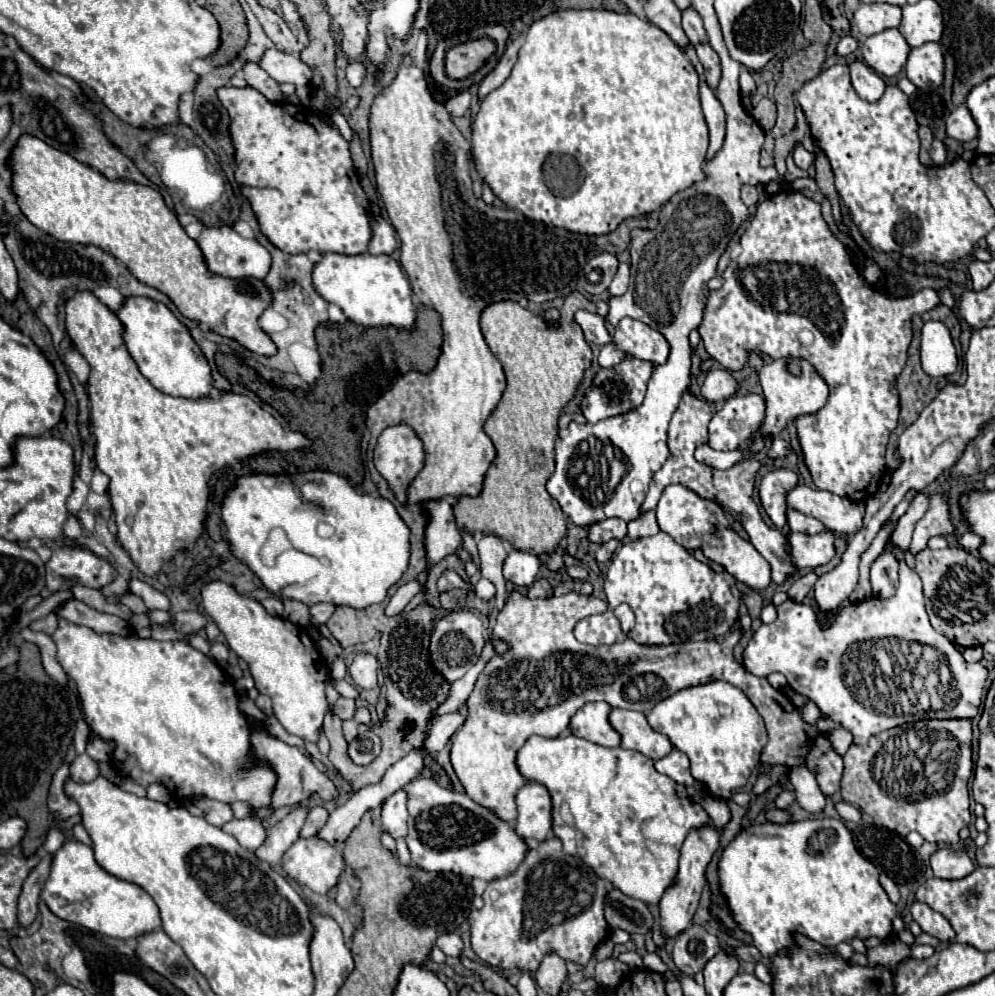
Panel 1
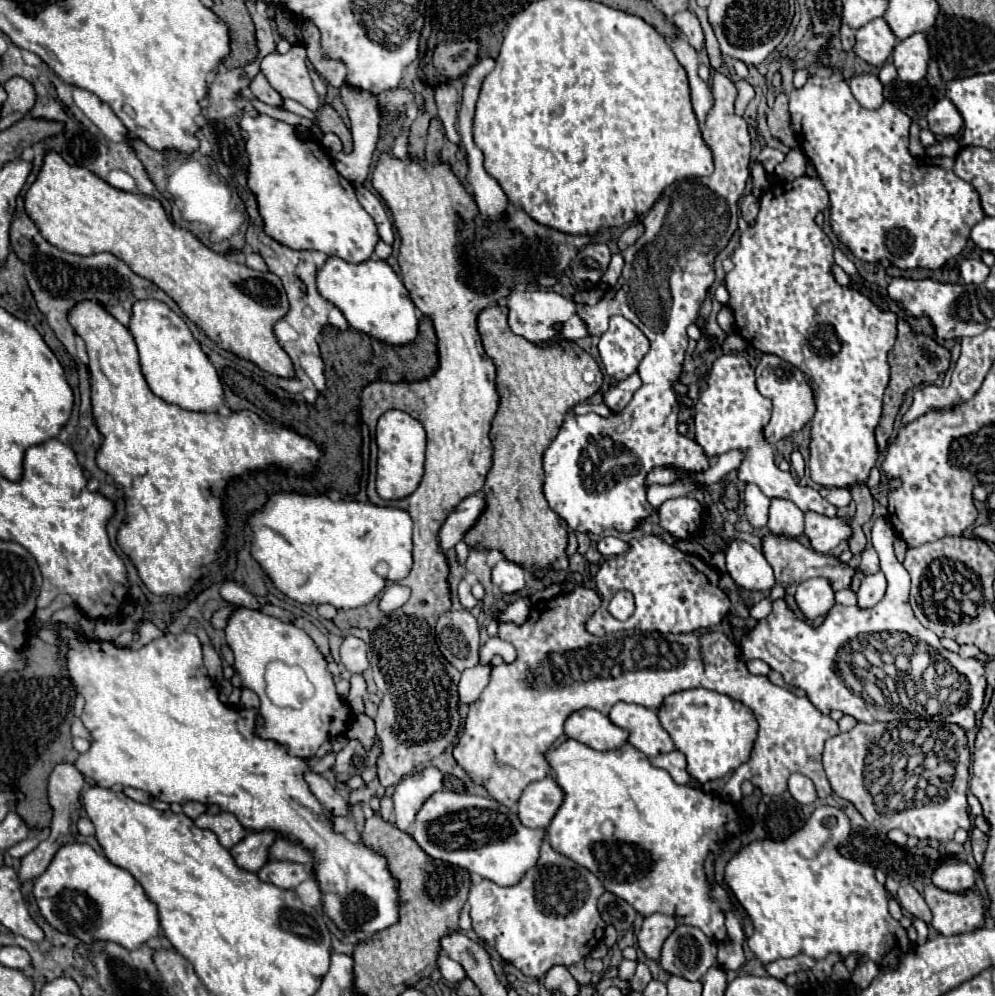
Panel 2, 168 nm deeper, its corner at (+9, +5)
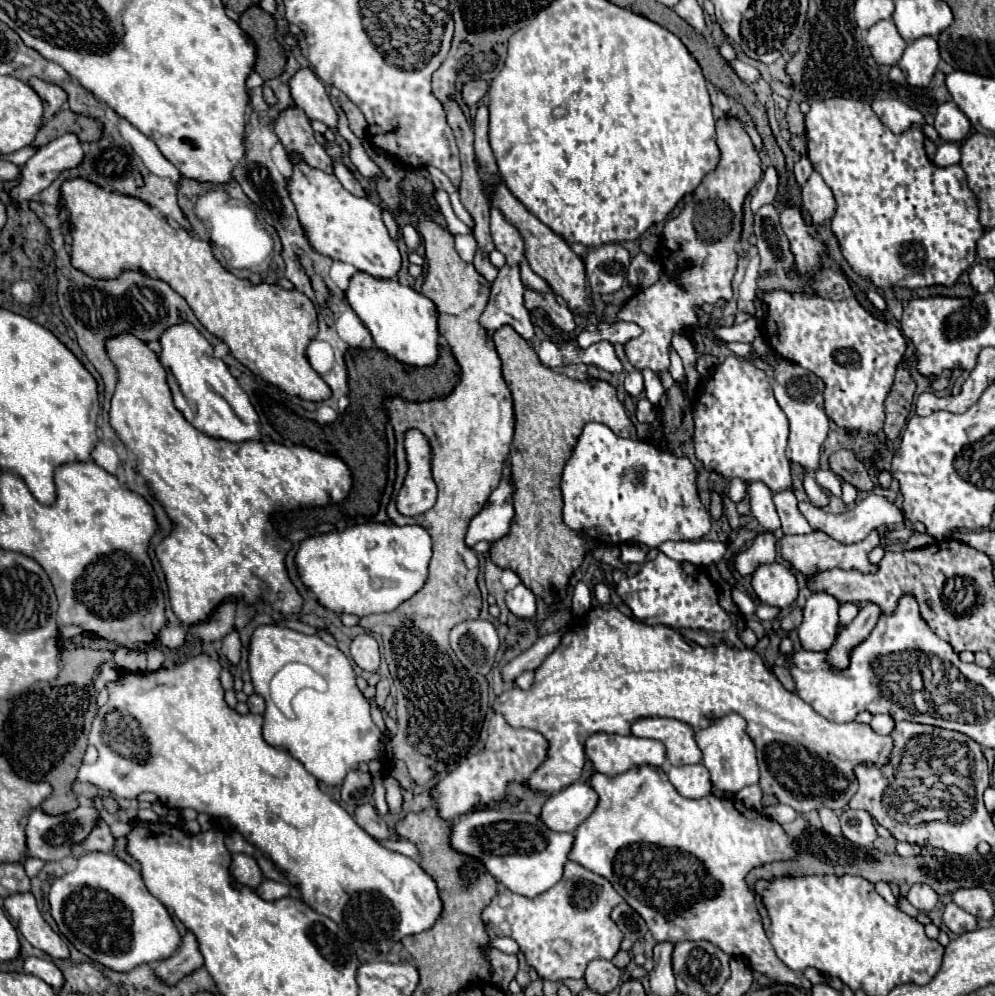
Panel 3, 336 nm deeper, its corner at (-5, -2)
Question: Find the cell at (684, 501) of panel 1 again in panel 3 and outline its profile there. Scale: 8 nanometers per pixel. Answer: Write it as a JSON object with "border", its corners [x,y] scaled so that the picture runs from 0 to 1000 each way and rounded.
{"border":[[[784,565],[762,567],[756,575],[756,591],[766,605],[778,609],[792,609],[802,599],[800,579]]]}

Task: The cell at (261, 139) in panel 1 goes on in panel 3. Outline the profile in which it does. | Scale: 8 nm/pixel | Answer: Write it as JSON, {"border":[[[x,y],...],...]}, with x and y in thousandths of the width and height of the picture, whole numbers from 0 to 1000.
{"border":[[[293,154],[291,164],[293,178],[287,182],[287,190],[316,252],[330,256],[338,262],[352,264],[360,272],[366,272],[380,280],[398,278],[404,264],[402,252],[386,228],[384,210],[372,200],[354,196],[340,184],[336,176],[312,168],[302,154]]]}

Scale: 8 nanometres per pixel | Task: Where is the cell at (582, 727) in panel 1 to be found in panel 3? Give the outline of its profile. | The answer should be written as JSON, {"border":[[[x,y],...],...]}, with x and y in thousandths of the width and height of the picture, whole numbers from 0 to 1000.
{"border":[[[597,736],[589,742],[589,760],[597,772],[609,778],[621,778],[641,768],[667,768],[667,748],[659,742],[637,738]]]}

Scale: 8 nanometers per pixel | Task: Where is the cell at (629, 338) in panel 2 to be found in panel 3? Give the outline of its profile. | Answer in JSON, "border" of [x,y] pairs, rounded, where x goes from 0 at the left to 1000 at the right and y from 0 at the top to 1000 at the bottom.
{"border":[[[641,372],[641,374],[631,374],[629,377],[629,383],[627,383],[627,389],[629,389],[629,393],[633,395],[633,397],[645,397],[645,393],[647,393],[647,379],[645,379],[645,374]]]}

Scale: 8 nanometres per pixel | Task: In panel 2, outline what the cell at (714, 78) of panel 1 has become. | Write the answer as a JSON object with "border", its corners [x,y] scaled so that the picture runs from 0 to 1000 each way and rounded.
{"border":[[[689,10],[689,12],[679,12],[675,16],[677,24],[683,28],[683,32],[689,36],[691,44],[697,46],[699,50],[706,50],[706,44],[708,44],[708,32],[704,28],[704,22],[699,18],[699,14],[695,10]]]}

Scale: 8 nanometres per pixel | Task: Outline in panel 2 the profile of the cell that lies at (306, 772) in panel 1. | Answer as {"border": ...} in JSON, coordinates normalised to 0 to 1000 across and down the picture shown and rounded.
{"border":[[[308,775],[308,777],[306,777],[306,783],[310,785],[312,795],[320,801],[320,805],[322,805],[334,819],[348,819],[348,817],[352,817],[352,813],[350,813],[350,803],[344,801],[326,779]]]}

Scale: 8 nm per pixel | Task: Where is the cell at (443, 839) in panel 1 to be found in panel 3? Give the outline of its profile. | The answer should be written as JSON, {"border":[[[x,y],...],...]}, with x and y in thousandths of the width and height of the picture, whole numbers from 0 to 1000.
{"border":[[[478,812],[460,818],[452,826],[452,850],[458,856],[480,862],[501,887],[527,901],[539,901],[563,885],[575,842],[575,836],[553,834],[533,816],[507,812]]]}

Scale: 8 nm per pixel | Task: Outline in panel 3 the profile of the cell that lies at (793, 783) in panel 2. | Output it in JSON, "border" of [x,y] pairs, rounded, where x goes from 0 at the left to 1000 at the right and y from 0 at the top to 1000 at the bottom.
{"border":[[[824,810],[822,816],[824,816],[824,822],[826,822],[826,830],[828,830],[828,834],[832,834],[834,838],[844,838],[842,818],[840,818],[836,812],[832,812],[832,810]]]}

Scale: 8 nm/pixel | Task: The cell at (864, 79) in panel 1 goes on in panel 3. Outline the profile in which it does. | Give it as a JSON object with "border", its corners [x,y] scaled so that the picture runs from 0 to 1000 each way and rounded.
{"border":[[[892,96],[890,98],[878,99],[878,101],[876,101],[876,109],[878,113],[882,115],[882,119],[884,119],[888,126],[892,126],[898,134],[907,134],[907,132],[911,132],[915,126],[923,123],[935,140],[939,138],[939,128],[931,126],[927,113],[921,111],[921,109],[917,109],[917,107],[913,107],[911,103],[907,103],[907,101],[901,97]]]}

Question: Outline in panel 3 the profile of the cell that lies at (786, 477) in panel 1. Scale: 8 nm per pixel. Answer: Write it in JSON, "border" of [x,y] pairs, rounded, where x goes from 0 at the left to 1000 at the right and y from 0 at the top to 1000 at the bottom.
{"border":[[[756,485],[756,489],[748,489],[746,495],[754,499],[756,519],[764,525],[764,529],[768,529],[770,533],[784,531],[784,521],[776,505],[776,495],[768,485]]]}

